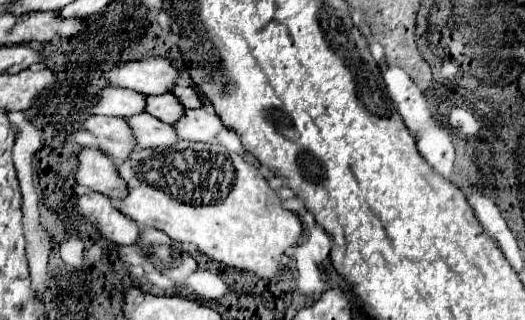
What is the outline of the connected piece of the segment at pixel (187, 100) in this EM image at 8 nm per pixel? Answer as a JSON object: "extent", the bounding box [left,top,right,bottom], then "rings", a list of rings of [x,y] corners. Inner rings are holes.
{"extent":[171,86,205,108],"rings":[[[175,86],[171,93],[175,94],[179,100],[181,100],[181,104],[185,106],[185,108],[201,108],[201,106],[205,106],[205,100],[203,100],[203,96],[201,96],[201,92],[197,92],[195,88],[191,88],[191,86]]]}

